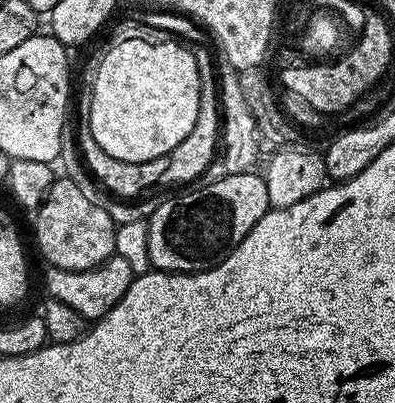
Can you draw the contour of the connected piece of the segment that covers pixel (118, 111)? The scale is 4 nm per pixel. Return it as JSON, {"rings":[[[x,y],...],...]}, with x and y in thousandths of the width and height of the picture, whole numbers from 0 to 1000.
{"rings":[[[375,97],[284,104],[276,117],[251,146],[253,171],[233,211],[233,270],[223,300],[235,347],[278,390],[304,400],[367,402],[410,385],[430,387],[435,370],[478,340],[504,288],[504,246],[519,231],[491,132],[443,102],[387,107]]]}

